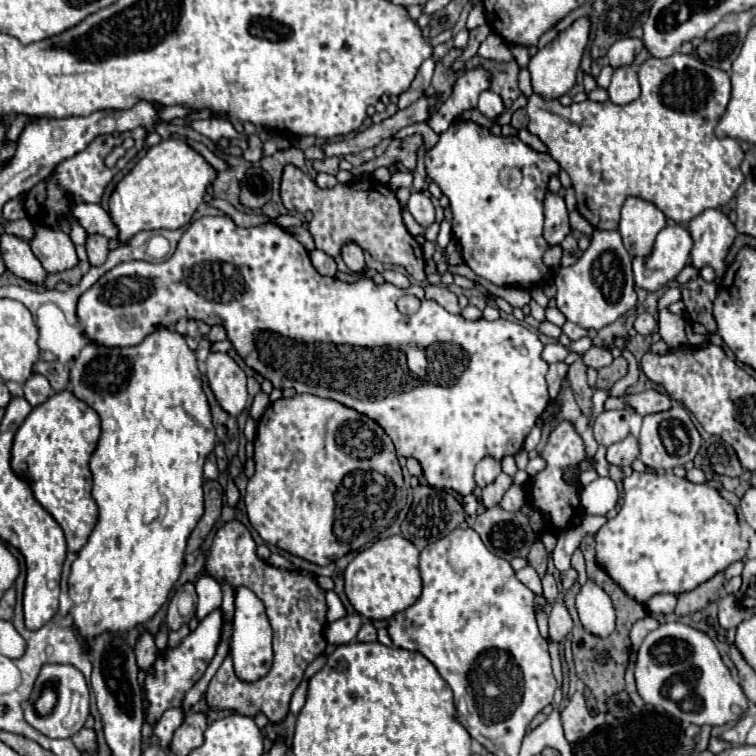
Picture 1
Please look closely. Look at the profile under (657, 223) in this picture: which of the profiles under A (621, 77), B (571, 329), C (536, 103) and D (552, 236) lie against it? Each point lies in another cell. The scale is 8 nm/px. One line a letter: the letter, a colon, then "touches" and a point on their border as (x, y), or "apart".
A: apart
B: apart
C: touches (644, 200)
D: apart

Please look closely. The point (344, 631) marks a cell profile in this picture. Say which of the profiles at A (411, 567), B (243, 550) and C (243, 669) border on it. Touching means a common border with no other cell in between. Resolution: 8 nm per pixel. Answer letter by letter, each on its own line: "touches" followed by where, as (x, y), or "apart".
A: touches (360, 614)
B: touches (325, 634)
C: apart

